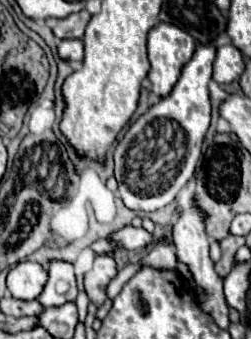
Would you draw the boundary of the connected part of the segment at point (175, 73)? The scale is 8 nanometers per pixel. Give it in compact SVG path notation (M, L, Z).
M161 22L149 32L147 48L151 62L151 70L147 74L151 82L149 92L157 98L167 98L181 76L181 68L195 54L195 42L185 34L185 30L177 30L177 26Z

